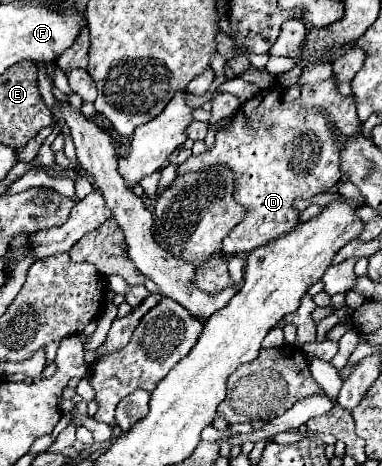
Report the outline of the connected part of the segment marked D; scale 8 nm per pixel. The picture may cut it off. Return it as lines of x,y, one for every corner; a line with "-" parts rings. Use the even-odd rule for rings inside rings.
332,78
318,82
318,84
302,86
302,94
294,102
282,102
282,94
278,92
278,86
274,86
270,90
260,92
258,96
254,96
254,100
250,100
250,104
240,106
240,110
234,114
230,126
216,134
214,146
210,150
206,150
200,156
190,156
184,164
180,164
178,176
186,174
186,172
200,170
200,168
210,166
210,164
226,164
236,174
234,200
238,204
244,204
248,208
248,212
246,212
242,224
238,224
224,238
224,244
222,244
224,254
252,252
254,248
260,248
260,246
268,244
270,240
284,236
286,232
294,230
294,226
298,224
298,218
300,218
294,202
298,198
310,200
312,196
324,194
328,188
332,188
342,178
340,168
338,168
340,166
340,150
332,138
332,130
328,126
330,120
346,136
356,134
356,130
360,128
360,122
356,116
354,96
350,96
350,98
340,96
340,92
334,88

